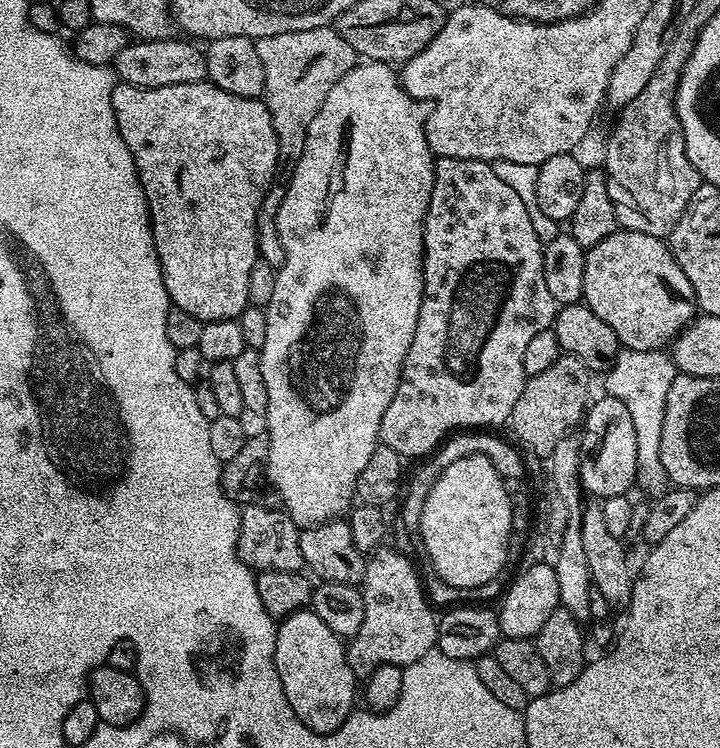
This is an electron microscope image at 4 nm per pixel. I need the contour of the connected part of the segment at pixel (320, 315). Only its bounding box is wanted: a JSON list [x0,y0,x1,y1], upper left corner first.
[259,63,436,526]

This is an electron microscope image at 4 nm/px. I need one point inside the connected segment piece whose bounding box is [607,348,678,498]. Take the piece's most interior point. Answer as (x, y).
(640, 377)

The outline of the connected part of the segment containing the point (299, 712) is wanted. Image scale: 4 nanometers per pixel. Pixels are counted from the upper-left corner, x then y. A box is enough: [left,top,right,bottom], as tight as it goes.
[274,610,358,732]

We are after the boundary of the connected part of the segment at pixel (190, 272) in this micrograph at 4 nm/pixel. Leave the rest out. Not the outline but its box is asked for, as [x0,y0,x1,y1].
[112,79,282,322]

